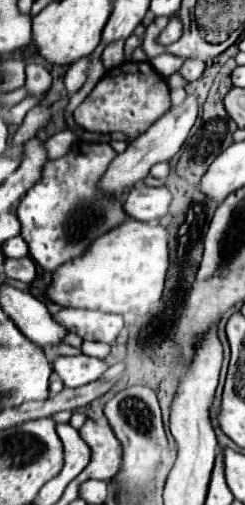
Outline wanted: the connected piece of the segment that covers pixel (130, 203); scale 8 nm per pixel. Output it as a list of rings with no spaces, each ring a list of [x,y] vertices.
[[[135,185],[125,199],[125,211],[137,221],[157,221],[169,213],[171,191],[167,187]]]

